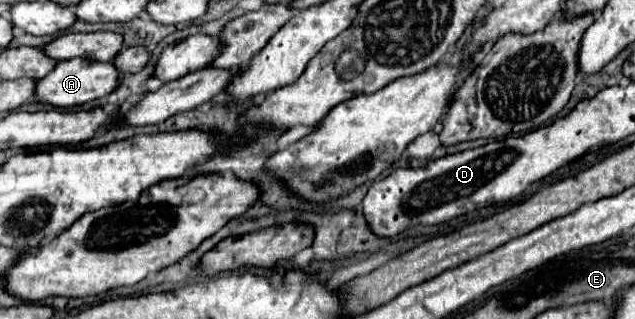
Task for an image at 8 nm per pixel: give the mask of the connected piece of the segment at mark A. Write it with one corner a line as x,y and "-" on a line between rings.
68,59
64,63
56,63
56,67
44,79
36,79
34,101
58,109
70,109
70,107
84,105
92,99
106,97
116,89
116,85
118,85
118,71
112,63
100,63
90,59

